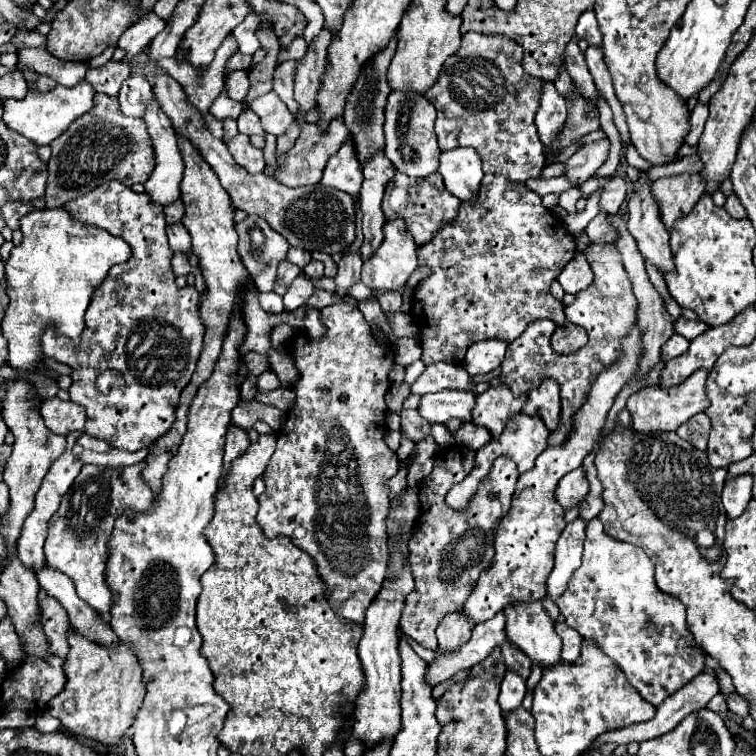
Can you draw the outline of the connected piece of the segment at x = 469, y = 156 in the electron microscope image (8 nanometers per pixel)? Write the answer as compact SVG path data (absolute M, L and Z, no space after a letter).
M457 147L441 151L439 169L449 193L461 201L473 201L477 197L479 183L483 179L481 159L471 147Z

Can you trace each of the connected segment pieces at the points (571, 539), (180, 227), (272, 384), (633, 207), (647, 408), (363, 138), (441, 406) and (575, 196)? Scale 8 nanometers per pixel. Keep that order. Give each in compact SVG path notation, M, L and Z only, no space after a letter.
M577 517L573 523L567 523L567 527L563 529L557 541L555 569L551 571L547 581L547 595L553 601L557 601L563 595L563 591L567 589L569 577L581 565L583 541L585 541L585 521Z
M181 221L177 225L167 225L167 237L169 237L169 245L171 245L173 253L177 253L177 251L187 253L191 249L189 231L185 229L185 225Z
M265 371L265 373L259 377L257 387L259 387L259 391L269 393L269 391L273 391L273 389L279 389L279 387L281 387L281 381L279 381L279 377L277 377L273 371Z
M645 171L639 173L639 179L635 183L635 193L629 199L627 229L637 241L637 247L647 261L657 265L661 273L673 271L669 231L661 221L659 205L651 193L651 181Z
M699 369L697 373L693 373L693 377L687 377L681 385L675 385L669 389L645 387L645 389L633 393L627 399L627 409L631 413L633 429L637 429L637 431L675 431L679 425L689 421L693 415L705 411L709 407L709 397L705 391L707 373L709 371Z
M393 37L391 43L389 43L389 47L385 51L381 51L375 59L371 59L365 65L365 69L363 69L361 77L357 79L351 95L347 97L343 121L345 121L347 129L353 133L353 141L357 145L357 155L359 155L359 161L361 163L365 163L373 151L385 147L385 137L383 137L383 109L385 109L387 95L391 93L391 89L387 85L387 67L391 63L391 57L395 53L395 47L397 47L397 37Z
M441 391L423 395L419 403L419 415L427 421L445 423L453 417L461 419L463 423L471 421L471 411L475 405L475 395L465 391Z
M571 187L559 195L558 205L564 208L569 214L574 214L576 212L576 203L582 197L578 187Z

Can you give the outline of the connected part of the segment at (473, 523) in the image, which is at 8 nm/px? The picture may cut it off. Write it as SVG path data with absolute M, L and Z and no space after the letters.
M463 447L445 449L444 455L441 453L435 457L433 471L419 483L421 515L413 527L413 537L409 539L409 561L415 577L415 589L405 597L399 627L405 635L431 651L437 651L435 629L441 619L463 607L479 579L479 573L489 567L495 555L495 527L511 507L511 497L519 477L517 465L513 465L509 457L498 457L493 469L481 481L481 489L473 501L469 501L469 509L465 509L465 513L457 513L445 505L445 495L471 472L475 466L475 455L475 451Z

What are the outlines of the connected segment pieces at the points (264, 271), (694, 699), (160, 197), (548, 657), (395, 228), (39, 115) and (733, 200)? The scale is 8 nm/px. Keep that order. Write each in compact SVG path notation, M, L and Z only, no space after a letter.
M247 215L241 223L235 225L239 233L239 257L259 291L271 291L277 265L287 257L289 243L269 227L261 217Z
M701 673L701 677L695 677L693 681L689 681L689 685L685 685L681 691L673 693L673 697L669 697L669 701L663 701L661 707L657 707L657 715L655 719L651 721L645 721L645 723L633 723L629 727L623 727L623 729L617 729L617 731L611 731L611 733L603 733L597 737L597 741L591 745L591 747L597 747L597 745L605 745L605 743L615 743L615 745L629 745L633 741L641 743L641 741L649 741L649 739L655 739L655 737L661 737L665 733L669 733L683 717L687 717L689 713L693 711L699 711L703 709L715 695L719 693L719 683L717 683L717 677L711 675L711 673Z
M153 99L149 103L149 109L145 109L145 117L143 121L147 123L147 129L149 129L149 135L153 139L153 149L155 149L155 169L149 177L149 181L145 183L145 191L151 195L151 199L159 205L169 205L173 201L179 199L179 183L181 183L181 177L183 177L183 159L181 159L181 153L179 153L179 147L177 147L177 137L175 137L175 129L169 121L169 117L163 113L161 105L157 105L157 101Z
M517 601L513 605L507 605L503 609L505 613L505 633L509 637L509 641L513 645L517 645L529 659L539 661L543 665L543 669L547 669L549 665L557 663L561 659L561 637L555 633L555 623L551 621L551 617L547 615L545 607L541 601L521 601L521 605L517 605Z
M393 219L385 223L385 231L383 231L383 243L377 249L377 253L373 253L373 257L369 257L369 261L363 263L363 271L361 271L361 281L369 287L369 289L387 289L387 291L395 291L399 287L403 287L409 279L409 275L417 269L417 247L415 241L411 237L411 233L407 231L405 221L401 219Z
M81 79L77 85L73 87L63 87L57 85L53 91L49 93L33 93L29 91L25 99L21 101L7 101L3 107L3 121L9 129L21 133L23 137L27 137L29 141L35 141L35 145L49 145L55 137L59 137L77 117L85 115L93 105L95 97L95 89Z
M731 193L731 195L727 197L725 209L727 209L727 213L731 213L731 215L737 217L737 219L741 219L741 217L747 215L745 209L743 209L743 205L741 205L741 201L739 201L739 197L737 197L735 193Z

